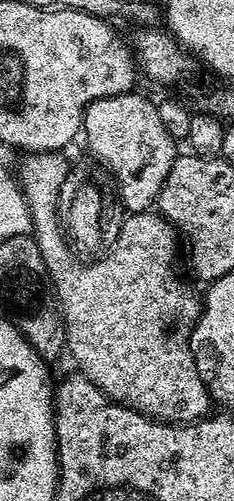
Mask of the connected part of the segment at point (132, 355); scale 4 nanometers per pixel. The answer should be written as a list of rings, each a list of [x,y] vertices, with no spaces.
[[[26,152],[21,155],[22,163],[19,164],[18,170],[16,169],[16,181],[18,183],[18,189],[21,190],[22,195],[24,196],[24,200],[28,204],[28,208],[30,209],[30,225],[32,227],[32,237],[35,242],[38,243],[38,247],[40,248],[40,256],[44,256],[44,264],[48,268],[48,272],[50,273],[50,279],[52,280],[52,284],[54,285],[54,293],[58,296],[58,301],[62,307],[62,317],[66,320],[66,350],[68,351],[68,354],[71,354],[72,357],[75,358],[76,361],[78,361],[78,366],[83,375],[86,376],[95,376],[94,374],[110,374],[110,379],[102,378],[97,379],[96,385],[99,390],[102,391],[103,394],[106,395],[107,398],[123,405],[123,406],[129,406],[130,409],[138,411],[139,414],[145,414],[155,420],[161,420],[167,424],[193,424],[199,419],[203,417],[207,413],[206,410],[209,408],[210,404],[212,406],[212,395],[209,391],[209,389],[203,388],[202,390],[198,385],[201,384],[202,378],[200,375],[198,375],[198,366],[196,363],[194,363],[194,354],[192,351],[190,351],[190,342],[192,343],[192,334],[191,330],[195,322],[198,321],[198,315],[200,313],[200,302],[198,299],[198,302],[194,298],[186,298],[186,286],[184,283],[181,282],[180,279],[178,279],[178,274],[176,271],[173,270],[170,265],[174,262],[174,253],[178,250],[178,238],[176,235],[174,235],[175,227],[171,225],[169,221],[161,213],[158,212],[134,212],[129,215],[130,219],[126,222],[126,227],[123,228],[122,231],[118,234],[118,239],[114,242],[114,247],[111,248],[110,251],[107,252],[106,258],[102,258],[99,260],[99,262],[81,262],[80,259],[77,258],[76,255],[70,254],[70,246],[68,243],[65,242],[64,239],[62,239],[62,230],[64,234],[64,226],[62,223],[62,226],[60,223],[58,223],[58,197],[62,194],[62,187],[64,187],[64,181],[61,178],[61,169],[68,165],[68,160],[64,158],[64,154],[60,152]]]

